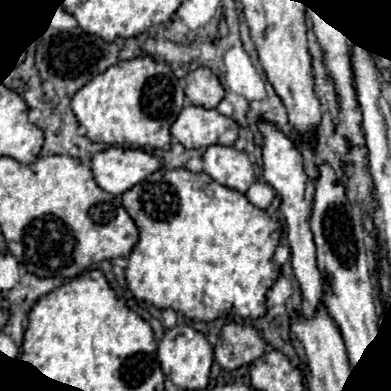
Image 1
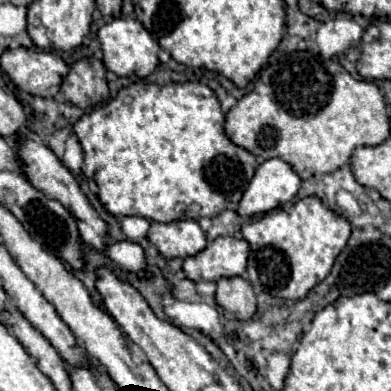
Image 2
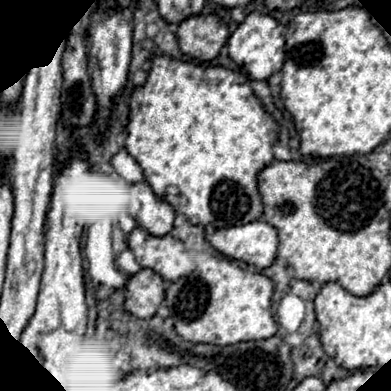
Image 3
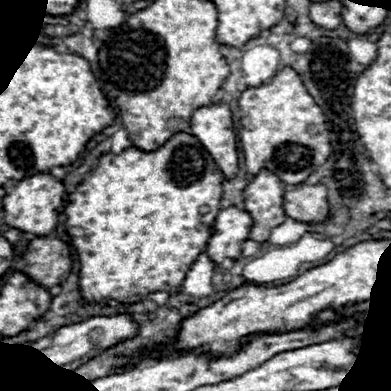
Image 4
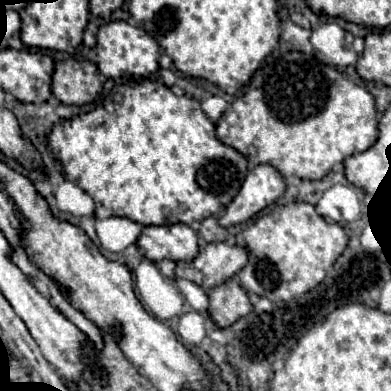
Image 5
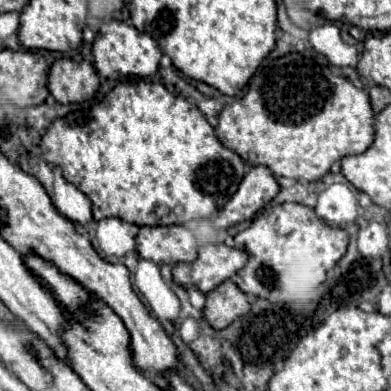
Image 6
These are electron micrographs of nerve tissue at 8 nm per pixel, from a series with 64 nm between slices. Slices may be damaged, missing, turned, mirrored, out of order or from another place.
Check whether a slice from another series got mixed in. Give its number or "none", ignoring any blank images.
none

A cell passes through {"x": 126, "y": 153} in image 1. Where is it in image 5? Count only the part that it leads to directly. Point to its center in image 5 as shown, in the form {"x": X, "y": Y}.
{"x": 263, "y": 185}

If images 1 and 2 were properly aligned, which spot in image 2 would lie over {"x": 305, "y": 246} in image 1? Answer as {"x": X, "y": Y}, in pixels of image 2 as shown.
{"x": 75, "y": 201}

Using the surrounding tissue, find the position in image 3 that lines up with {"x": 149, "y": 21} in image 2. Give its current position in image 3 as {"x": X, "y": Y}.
{"x": 293, "y": 43}

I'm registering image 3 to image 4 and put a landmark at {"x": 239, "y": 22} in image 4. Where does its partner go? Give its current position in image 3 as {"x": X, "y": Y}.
{"x": 334, "y": 309}

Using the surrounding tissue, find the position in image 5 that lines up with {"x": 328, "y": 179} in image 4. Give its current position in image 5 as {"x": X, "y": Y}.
{"x": 261, "y": 312}

